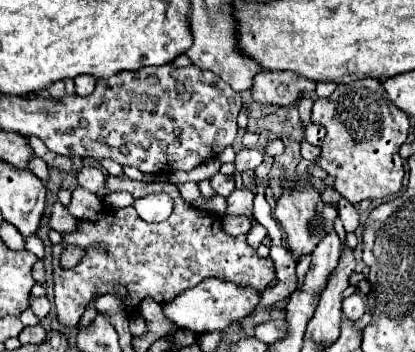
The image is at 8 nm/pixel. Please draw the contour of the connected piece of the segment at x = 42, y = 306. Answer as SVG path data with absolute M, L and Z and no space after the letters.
M46 296L30 299L30 308L34 314L41 320L46 317L51 308L51 304Z

